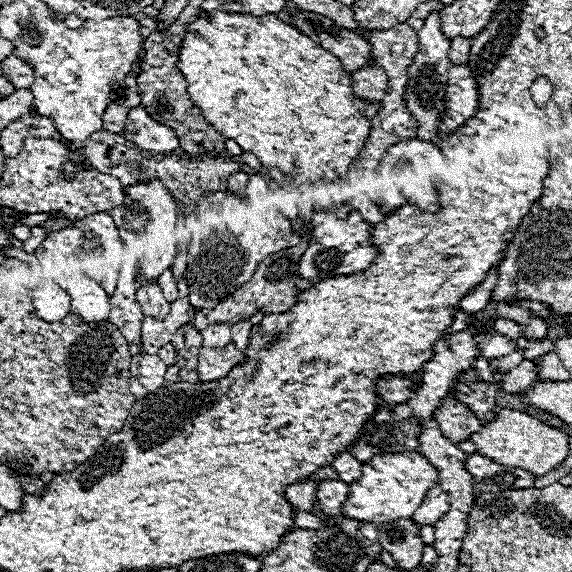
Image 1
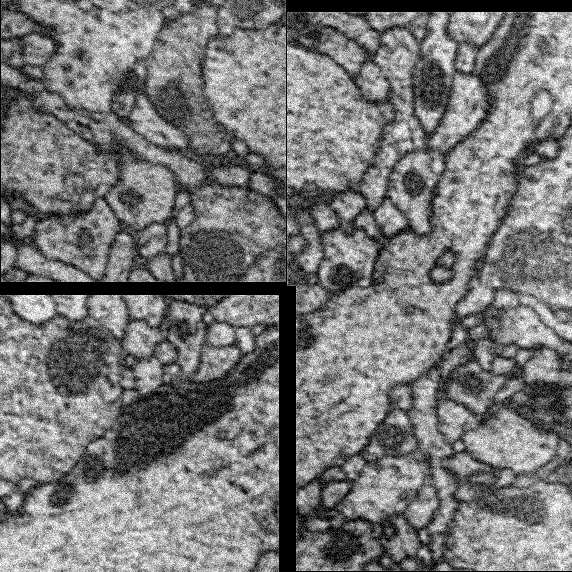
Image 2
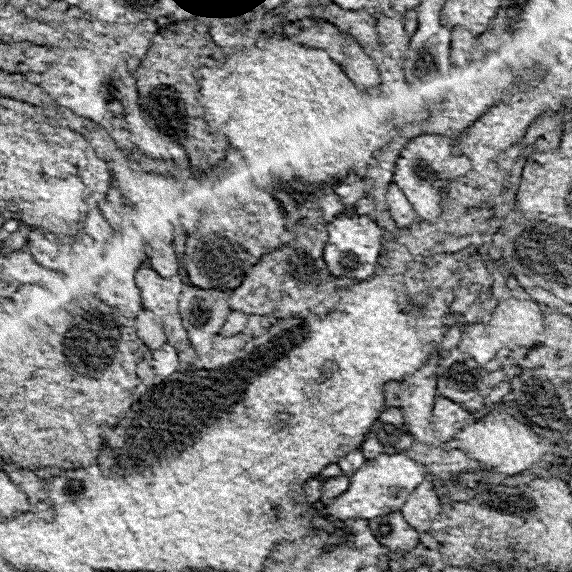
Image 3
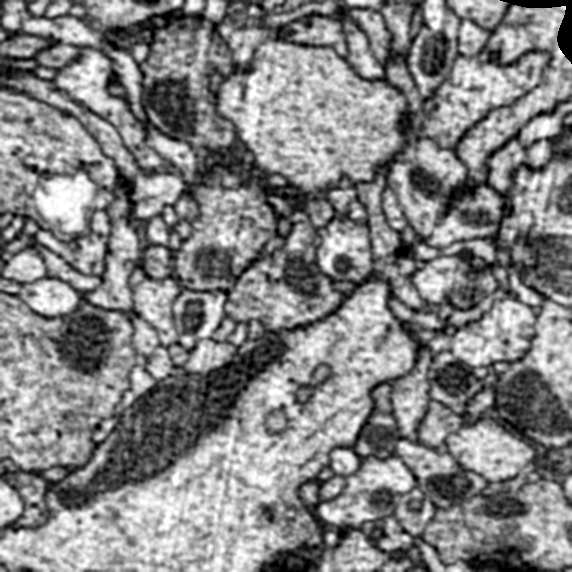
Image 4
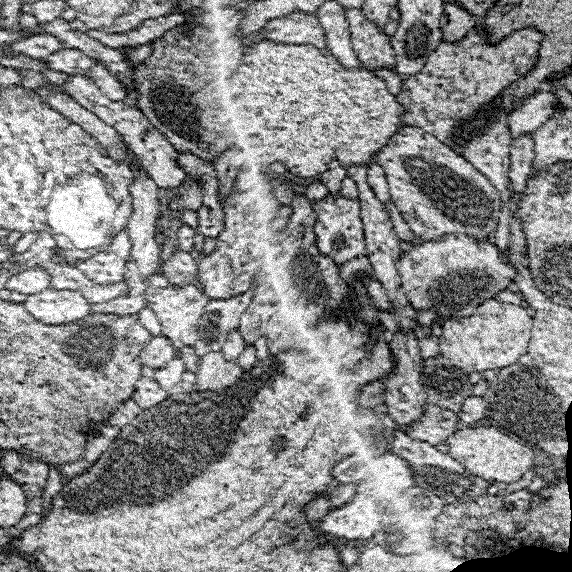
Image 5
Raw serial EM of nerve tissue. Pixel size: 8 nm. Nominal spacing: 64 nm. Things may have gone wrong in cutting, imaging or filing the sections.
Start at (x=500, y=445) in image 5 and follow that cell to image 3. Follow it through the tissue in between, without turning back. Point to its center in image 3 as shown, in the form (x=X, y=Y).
(x=504, y=443)

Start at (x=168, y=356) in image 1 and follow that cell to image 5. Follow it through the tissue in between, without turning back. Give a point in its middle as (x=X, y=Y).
(x=179, y=306)

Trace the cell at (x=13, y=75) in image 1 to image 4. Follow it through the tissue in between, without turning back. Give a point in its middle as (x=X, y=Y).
(x=58, y=56)

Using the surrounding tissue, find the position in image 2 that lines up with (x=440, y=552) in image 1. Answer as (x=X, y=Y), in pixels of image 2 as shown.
(x=430, y=548)

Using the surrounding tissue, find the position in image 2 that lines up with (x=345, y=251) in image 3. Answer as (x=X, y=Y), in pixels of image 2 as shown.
(x=339, y=267)

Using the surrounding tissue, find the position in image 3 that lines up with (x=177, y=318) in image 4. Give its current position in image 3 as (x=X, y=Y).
(x=184, y=314)

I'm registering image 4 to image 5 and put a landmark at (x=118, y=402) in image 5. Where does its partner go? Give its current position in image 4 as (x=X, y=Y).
(x=114, y=396)

